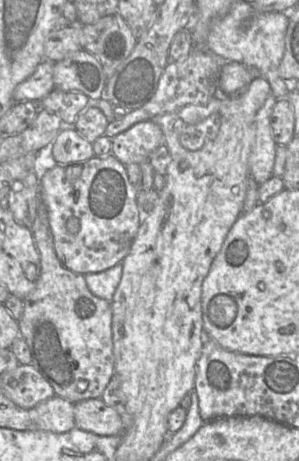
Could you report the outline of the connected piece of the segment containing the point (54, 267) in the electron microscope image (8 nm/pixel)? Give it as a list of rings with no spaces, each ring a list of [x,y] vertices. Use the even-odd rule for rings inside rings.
[[[43,202],[39,206],[39,211],[30,229],[40,254],[41,271],[35,288],[23,299],[23,313],[18,320],[20,335],[25,340],[31,354],[30,365],[51,385],[55,396],[72,404],[100,398],[114,375],[111,304],[95,296],[89,290],[83,274],[69,270],[59,260],[54,249],[48,212]]]

